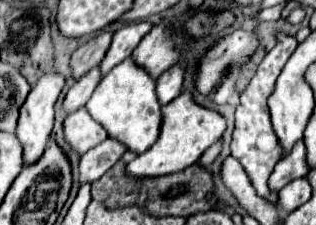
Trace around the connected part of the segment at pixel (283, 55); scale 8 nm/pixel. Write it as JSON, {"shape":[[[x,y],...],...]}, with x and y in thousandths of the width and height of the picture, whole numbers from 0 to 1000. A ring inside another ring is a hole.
{"shape":[[[870,142],[864,222],[851,222],[839,240],[839,258],[826,267],[813,329],[794,347],[788,382],[763,418],[763,471],[750,471],[750,498],[744,498],[744,578],[737,578],[737,622],[731,622],[731,684],[744,702],[756,702],[756,720],[769,720],[769,747],[782,756],[782,773],[794,773],[794,809],[807,809],[807,836],[820,844],[820,862],[832,862],[839,880],[858,880],[858,898],[870,898],[877,862],[845,862],[845,791],[851,791],[858,756],[870,747],[870,729],[883,720],[883,631],[870,622],[870,587],[858,578],[845,436],[864,418],[870,364],[877,364],[896,293],[908,284],[908,267],[934,231],[940,196],[946,187],[934,178],[934,160],[902,151],[902,142]]]}

